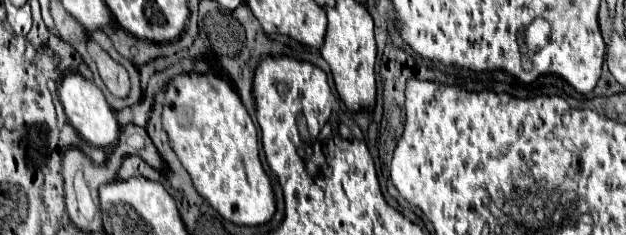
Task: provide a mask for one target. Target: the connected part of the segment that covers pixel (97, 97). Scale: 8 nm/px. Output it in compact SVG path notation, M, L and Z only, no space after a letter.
M68 74L68 76L64 76L64 80L58 86L58 94L60 94L60 102L64 106L64 112L70 120L70 124L78 130L78 134L86 142L90 142L92 146L98 146L98 148L106 148L106 146L112 146L118 142L120 124L116 120L112 108L108 106L102 90L92 80L86 80L80 74Z

